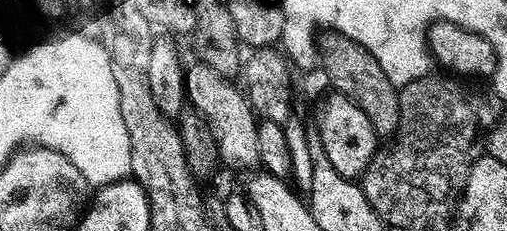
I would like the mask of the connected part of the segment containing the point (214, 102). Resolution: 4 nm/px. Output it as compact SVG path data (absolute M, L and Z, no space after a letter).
M202 63L186 68L186 96L196 110L208 120L215 136L215 148L220 162L231 169L251 169L260 164L258 153L258 131L260 122L247 100L244 90L239 89L228 78L217 75Z

